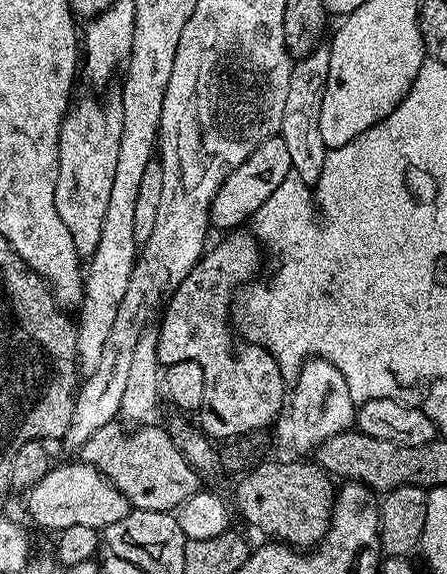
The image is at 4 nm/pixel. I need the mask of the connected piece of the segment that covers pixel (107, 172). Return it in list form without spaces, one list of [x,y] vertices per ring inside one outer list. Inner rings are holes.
[[[112,99],[105,109],[92,101],[78,101],[65,112],[60,128],[58,187],[54,191],[54,205],[58,207],[58,217],[66,223],[66,231],[70,231],[70,239],[74,239],[78,255],[81,259],[89,259],[101,238],[114,184],[114,170],[118,164],[118,143],[124,128],[120,122],[119,100]]]

